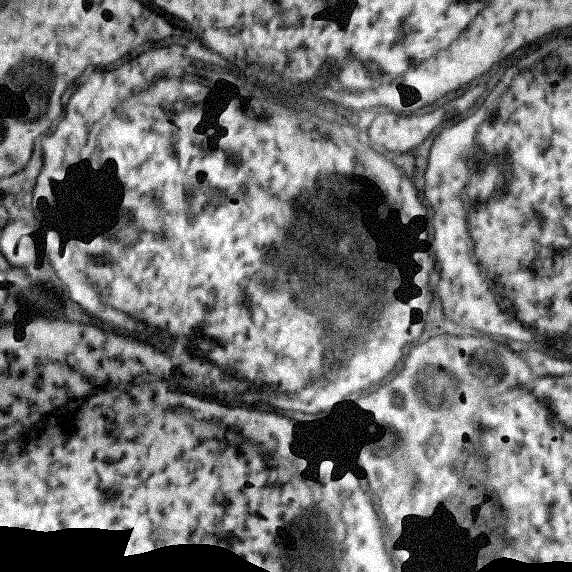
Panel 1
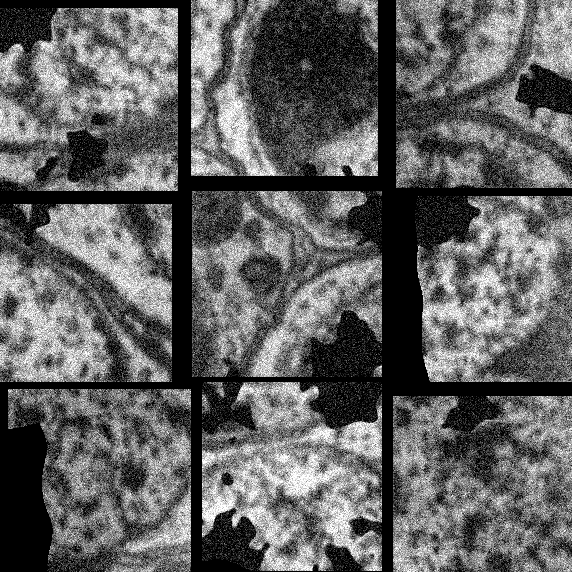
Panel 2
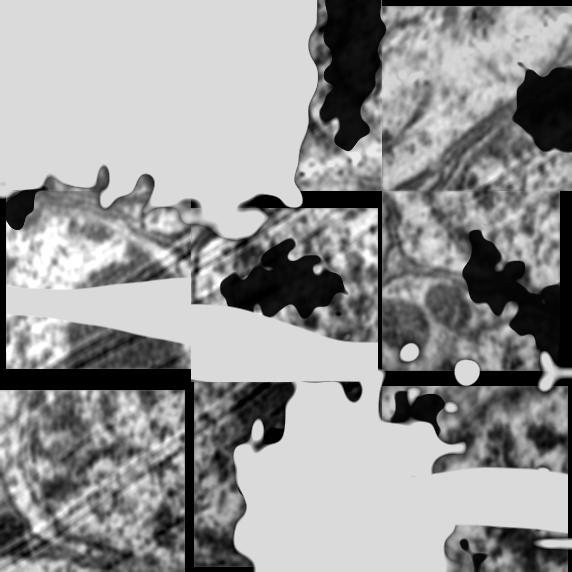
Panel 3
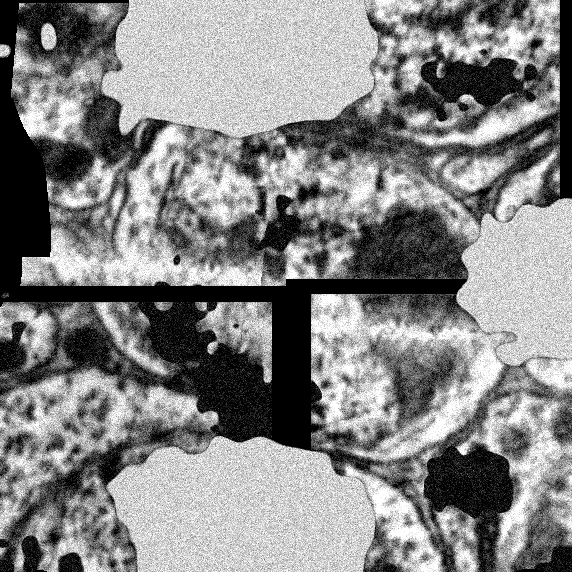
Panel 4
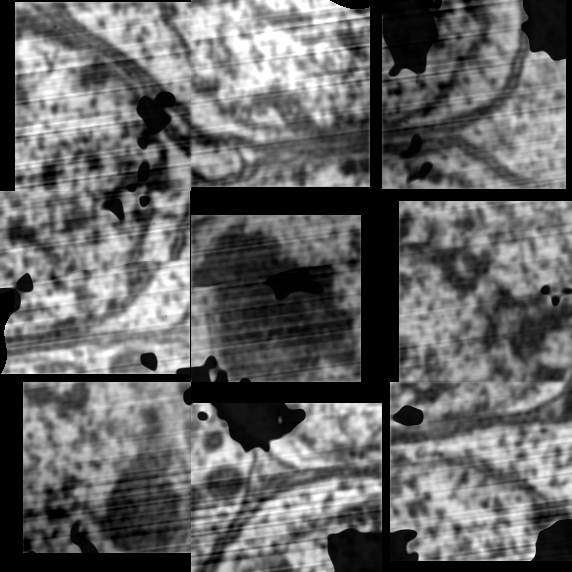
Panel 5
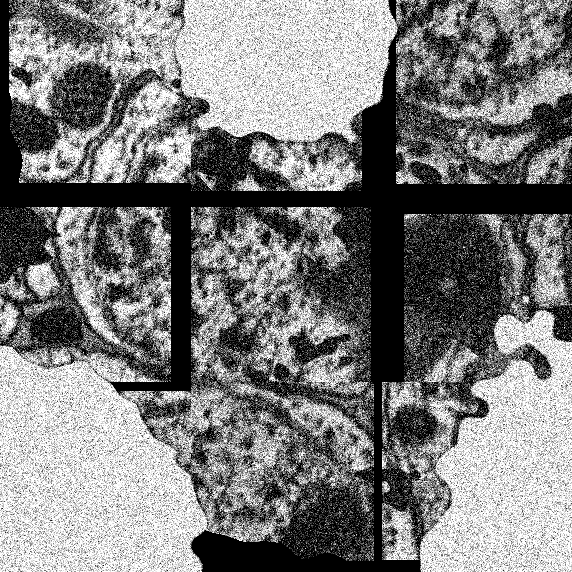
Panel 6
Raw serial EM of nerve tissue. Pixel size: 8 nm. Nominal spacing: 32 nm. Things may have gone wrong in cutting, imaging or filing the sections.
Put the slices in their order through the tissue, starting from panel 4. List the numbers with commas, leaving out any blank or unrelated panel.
4, 5, 1, 3, 6, 2

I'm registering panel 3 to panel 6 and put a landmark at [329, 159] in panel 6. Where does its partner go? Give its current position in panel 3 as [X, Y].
[40, 226]

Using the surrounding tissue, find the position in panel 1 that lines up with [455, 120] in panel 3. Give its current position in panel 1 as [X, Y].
[504, 36]

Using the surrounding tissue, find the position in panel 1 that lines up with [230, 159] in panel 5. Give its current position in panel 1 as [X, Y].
[381, 129]

